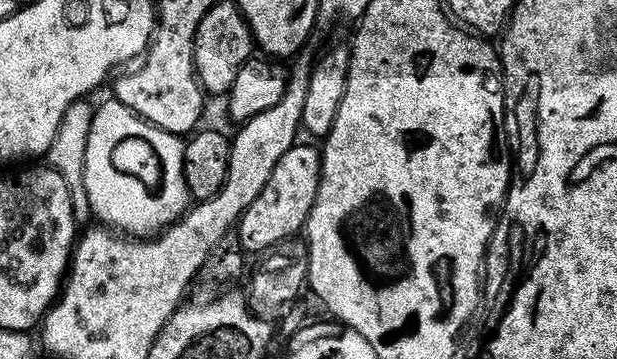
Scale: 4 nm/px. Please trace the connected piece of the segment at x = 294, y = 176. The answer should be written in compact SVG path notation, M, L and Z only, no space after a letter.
M303 141L295 142L293 147L276 161L268 185L260 189L260 197L248 205L248 209L236 224L239 244L247 252L262 251L265 247L277 248L283 241L297 236L306 226L306 216L310 214L316 201L318 182L322 172L322 157L319 148L309 147Z

